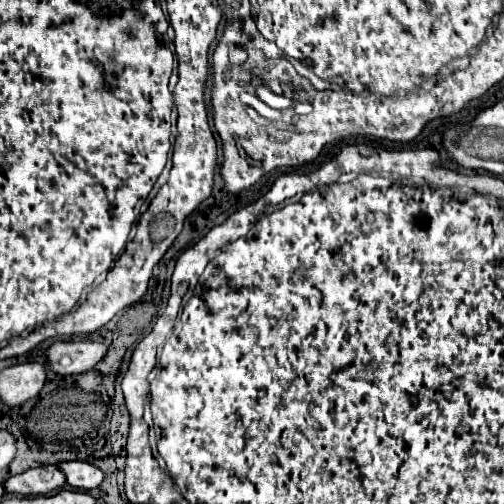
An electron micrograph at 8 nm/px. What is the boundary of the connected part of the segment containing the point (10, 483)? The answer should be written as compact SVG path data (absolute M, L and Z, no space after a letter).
M41 465L21 475L9 477L5 481L5 491L17 493L23 497L37 497L37 495L49 495L57 489L63 489L65 485L67 481L57 465Z

